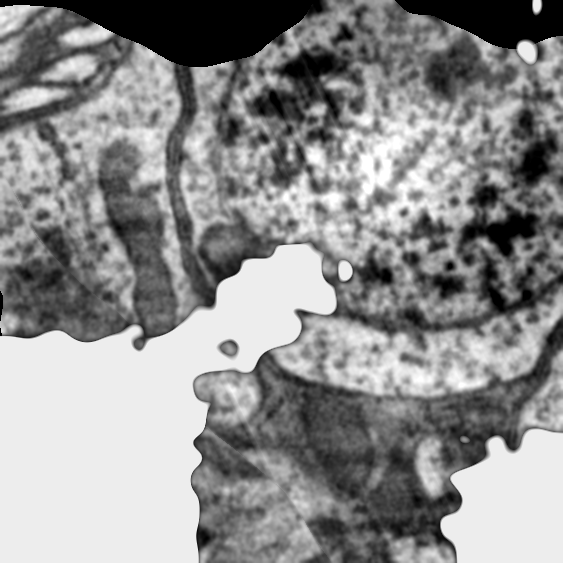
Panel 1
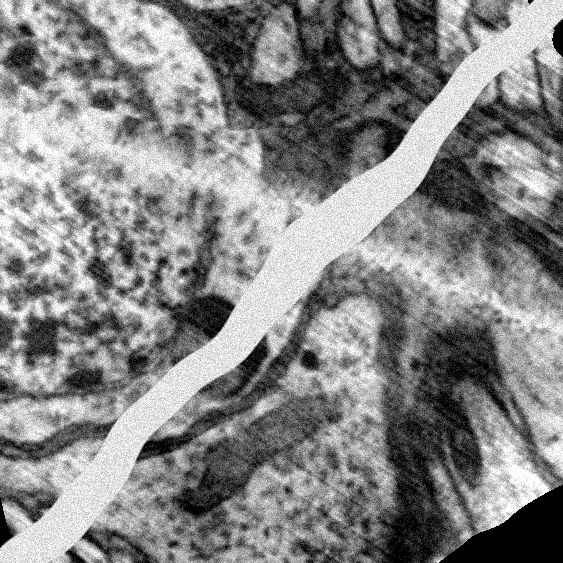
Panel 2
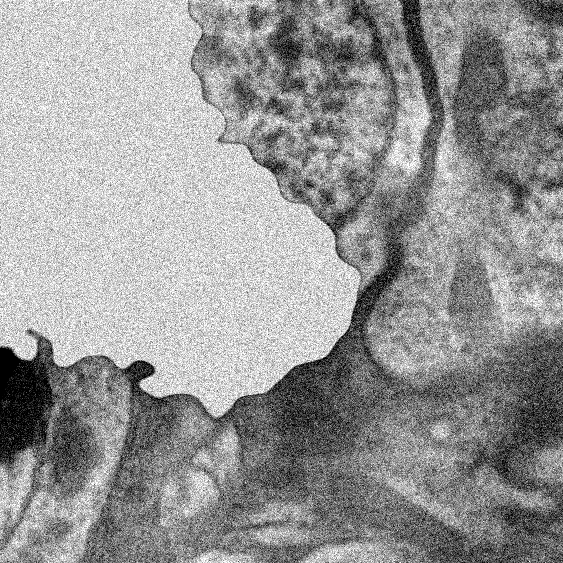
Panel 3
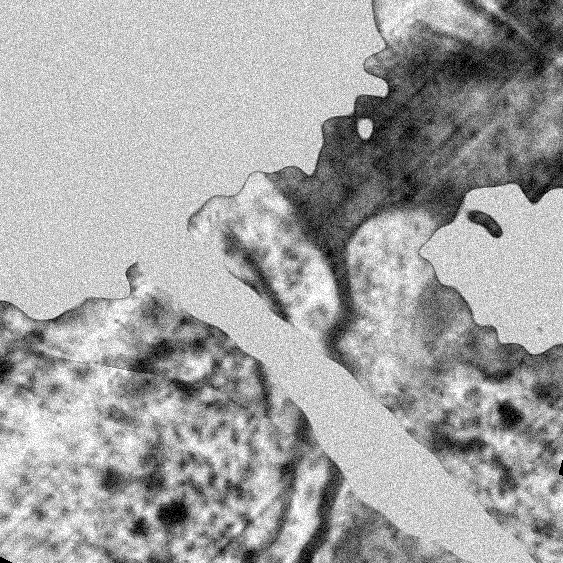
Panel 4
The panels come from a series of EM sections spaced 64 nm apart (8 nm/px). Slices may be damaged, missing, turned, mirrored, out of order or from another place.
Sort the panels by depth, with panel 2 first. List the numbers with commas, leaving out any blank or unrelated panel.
2, 1, 3, 4

